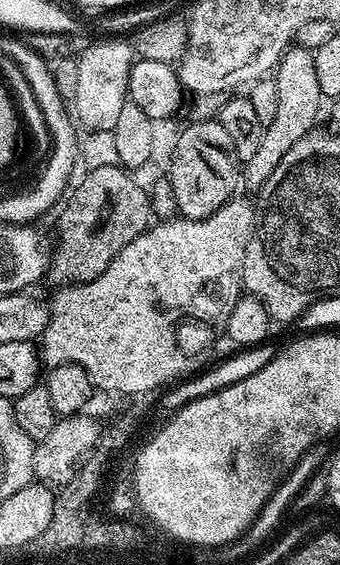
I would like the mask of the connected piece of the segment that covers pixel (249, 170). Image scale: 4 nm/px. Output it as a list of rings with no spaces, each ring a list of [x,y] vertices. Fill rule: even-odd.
[[[295,44],[286,50],[284,56],[275,67],[275,77],[279,88],[279,108],[271,124],[261,131],[259,148],[255,148],[255,156],[244,159],[243,182],[249,186],[264,187],[266,180],[279,168],[279,160],[287,156],[287,148],[295,144],[303,136],[313,133],[318,125],[317,117],[321,114],[323,95],[319,88],[319,76],[315,76],[313,53],[307,48]]]

